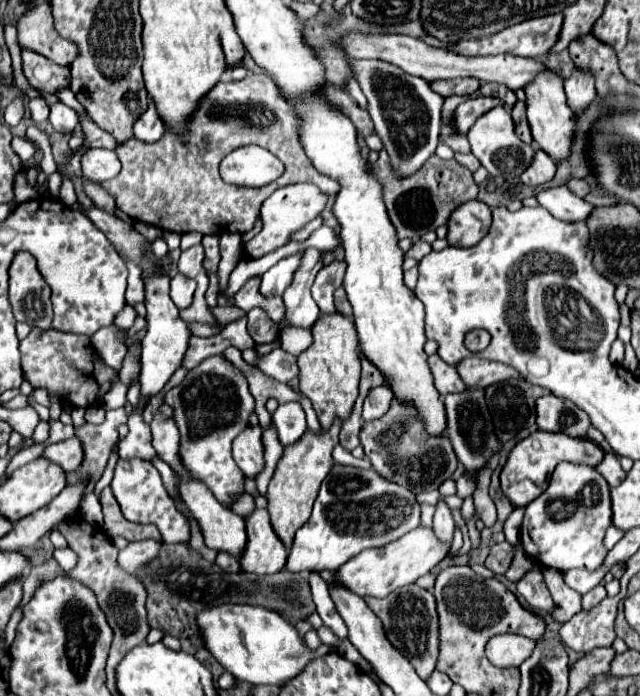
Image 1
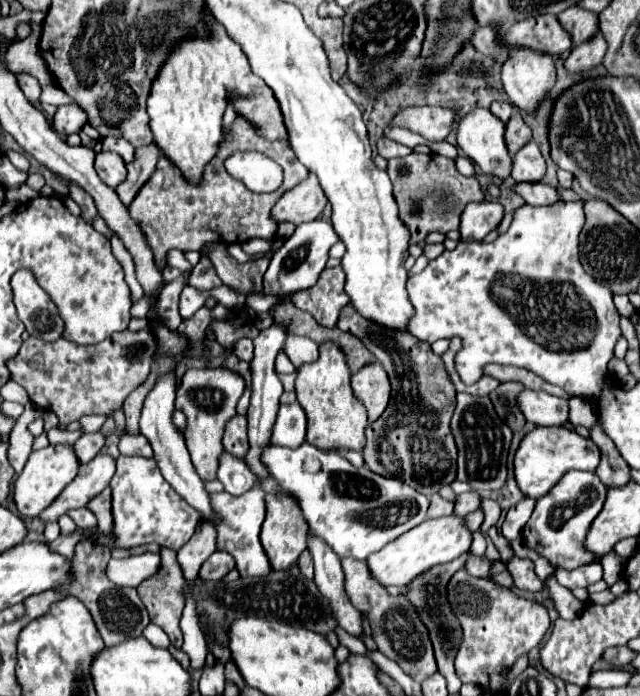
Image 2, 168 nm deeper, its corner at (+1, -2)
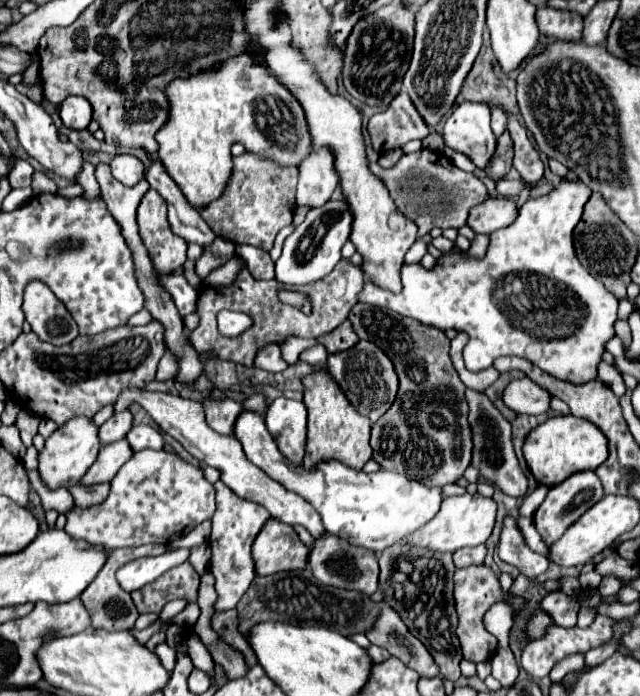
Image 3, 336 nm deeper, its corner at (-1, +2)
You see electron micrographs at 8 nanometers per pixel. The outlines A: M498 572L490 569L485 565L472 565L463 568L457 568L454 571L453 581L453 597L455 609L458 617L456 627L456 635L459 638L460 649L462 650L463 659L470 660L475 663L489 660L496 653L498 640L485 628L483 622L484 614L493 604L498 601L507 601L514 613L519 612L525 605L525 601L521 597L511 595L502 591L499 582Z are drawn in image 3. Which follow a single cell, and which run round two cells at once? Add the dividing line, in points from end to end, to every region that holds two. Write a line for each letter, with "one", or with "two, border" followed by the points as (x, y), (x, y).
A: one

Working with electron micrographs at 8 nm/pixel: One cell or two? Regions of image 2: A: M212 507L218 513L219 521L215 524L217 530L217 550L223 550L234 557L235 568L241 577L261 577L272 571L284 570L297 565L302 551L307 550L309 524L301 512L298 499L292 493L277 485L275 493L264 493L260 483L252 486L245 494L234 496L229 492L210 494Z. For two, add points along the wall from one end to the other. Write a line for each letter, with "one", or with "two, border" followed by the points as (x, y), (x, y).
A: two, border (265, 493), (265, 514), (261, 525), (260, 540), (273, 570)

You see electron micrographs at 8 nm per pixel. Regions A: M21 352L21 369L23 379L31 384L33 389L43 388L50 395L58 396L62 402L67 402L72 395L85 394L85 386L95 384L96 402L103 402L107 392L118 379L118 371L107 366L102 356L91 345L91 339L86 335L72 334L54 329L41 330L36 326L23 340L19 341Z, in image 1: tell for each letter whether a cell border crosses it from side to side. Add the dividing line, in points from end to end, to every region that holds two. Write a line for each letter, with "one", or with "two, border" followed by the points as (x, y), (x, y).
A: one

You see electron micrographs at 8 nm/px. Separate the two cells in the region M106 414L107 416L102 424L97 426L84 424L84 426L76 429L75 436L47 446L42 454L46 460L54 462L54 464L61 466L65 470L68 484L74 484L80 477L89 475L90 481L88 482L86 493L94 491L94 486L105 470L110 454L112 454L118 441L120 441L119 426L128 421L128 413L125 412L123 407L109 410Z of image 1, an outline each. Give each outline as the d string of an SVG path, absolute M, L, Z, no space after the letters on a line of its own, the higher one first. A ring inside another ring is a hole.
M119 407L106 412L105 421L99 425L84 424L76 429L78 439L81 439L84 460L81 467L77 467L73 472L67 473L68 484L74 484L80 477L89 475L86 493L94 491L94 486L101 474L103 474L106 464L112 451L115 450L119 437L119 426L128 421L128 413L125 408Z
M75 435L61 442L51 444L43 451L42 456L46 460L61 466L66 473L73 472L77 467L81 467L84 460L81 439L78 439L78 436Z

